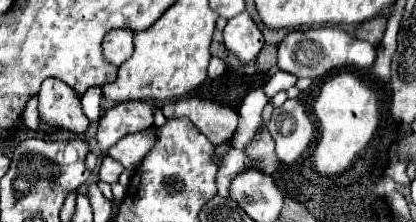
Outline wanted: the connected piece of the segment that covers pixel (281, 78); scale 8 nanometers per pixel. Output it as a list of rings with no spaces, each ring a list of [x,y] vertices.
[[[276,71],[276,73],[268,79],[268,83],[266,83],[266,87],[264,87],[264,93],[266,93],[268,97],[274,97],[278,91],[286,91],[286,89],[290,89],[296,81],[298,81],[298,77],[294,77],[292,73]]]

